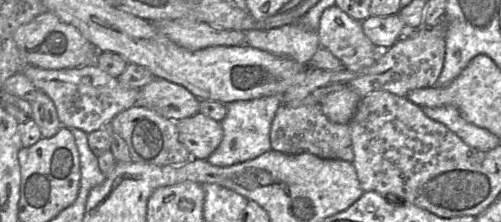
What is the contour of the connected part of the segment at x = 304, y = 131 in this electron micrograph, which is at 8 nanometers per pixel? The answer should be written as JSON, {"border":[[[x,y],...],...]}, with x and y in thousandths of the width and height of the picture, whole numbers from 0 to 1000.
{"border":[[[563,464],[541,554],[539,649],[541,671],[573,694],[615,685],[639,712],[681,716],[701,734],[707,716],[697,559],[659,545],[637,468],[581,482]]]}

